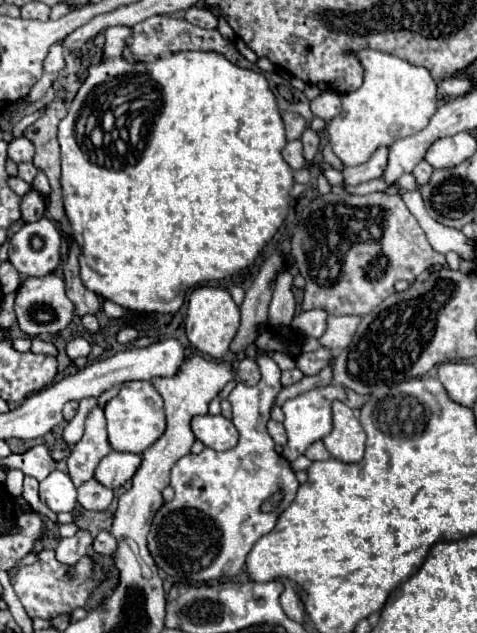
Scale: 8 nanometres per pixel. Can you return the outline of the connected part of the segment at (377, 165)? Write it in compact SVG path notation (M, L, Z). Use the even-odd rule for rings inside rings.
M387 146L377 148L373 152L373 156L365 164L359 164L359 166L343 170L345 182L355 186L355 184L361 184L361 182L367 182L367 180L373 180L373 178L381 178L383 172L385 172L387 156L389 156L389 148Z

